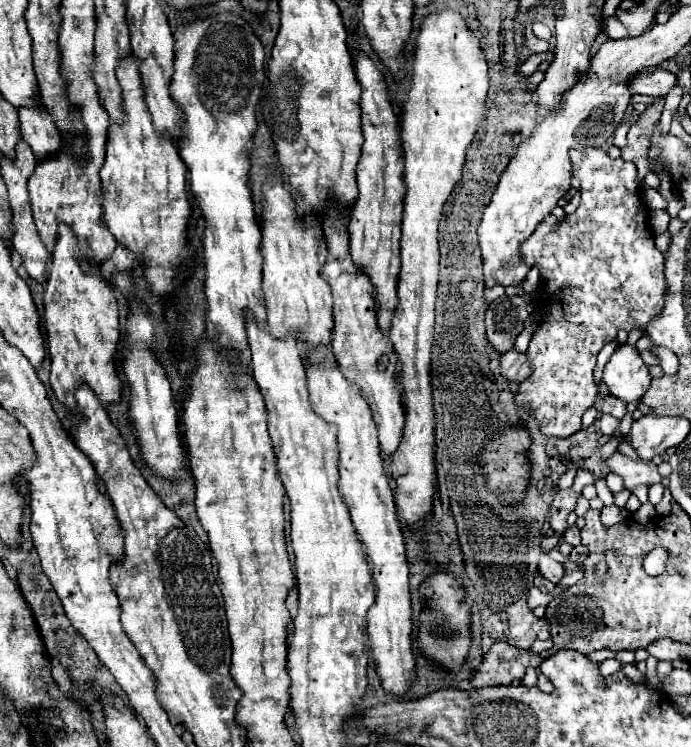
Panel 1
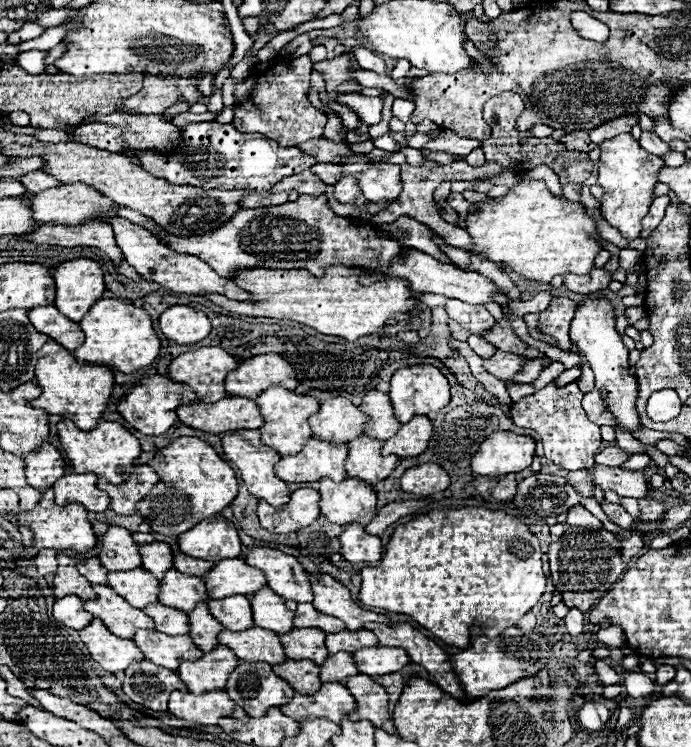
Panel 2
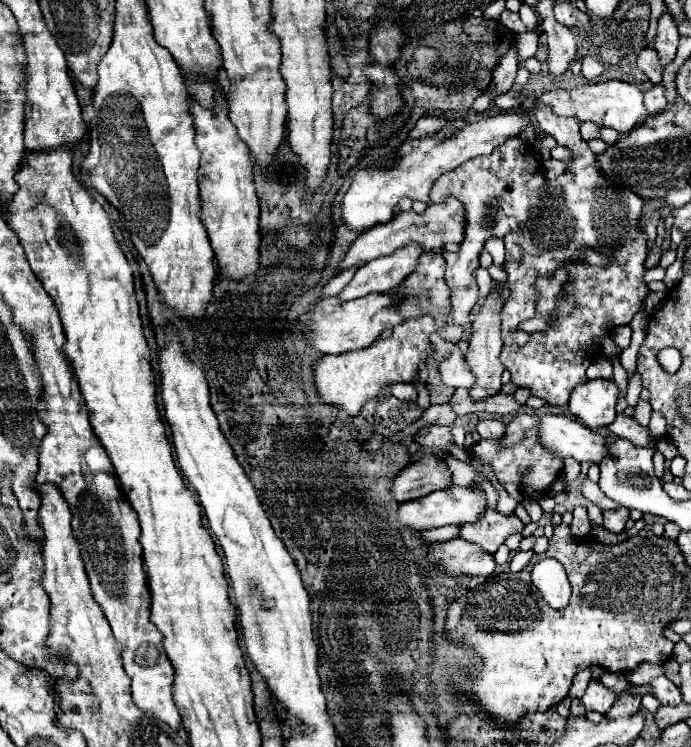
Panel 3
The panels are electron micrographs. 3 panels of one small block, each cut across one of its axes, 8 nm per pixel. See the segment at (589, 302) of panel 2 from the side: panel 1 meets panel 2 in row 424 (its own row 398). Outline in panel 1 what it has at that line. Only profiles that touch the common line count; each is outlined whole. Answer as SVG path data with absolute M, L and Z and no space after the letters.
M618 346L610 362L604 368L604 384L610 388L610 394L624 402L638 402L648 384L652 382L648 366L644 364L636 346Z

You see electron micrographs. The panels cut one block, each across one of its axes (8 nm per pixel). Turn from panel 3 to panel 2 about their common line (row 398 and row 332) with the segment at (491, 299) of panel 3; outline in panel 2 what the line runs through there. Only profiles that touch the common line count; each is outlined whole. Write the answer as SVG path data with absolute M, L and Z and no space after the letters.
M447 299L444 308L452 320L456 320L460 326L468 328L472 334L482 334L484 330L492 328L496 322L484 306L470 306L468 302Z

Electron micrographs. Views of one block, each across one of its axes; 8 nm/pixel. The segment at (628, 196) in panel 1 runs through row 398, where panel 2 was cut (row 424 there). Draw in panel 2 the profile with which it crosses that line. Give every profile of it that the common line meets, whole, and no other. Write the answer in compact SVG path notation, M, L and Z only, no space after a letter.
M548 384L546 388L510 404L510 416L516 426L530 428L538 434L544 444L544 456L564 470L582 470L594 466L594 456L602 444L600 428L592 424L582 408L582 392L576 384L556 388Z

